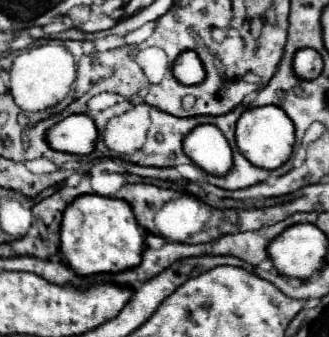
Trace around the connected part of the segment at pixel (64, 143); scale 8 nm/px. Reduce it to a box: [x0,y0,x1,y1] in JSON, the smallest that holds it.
[48,114,98,154]

